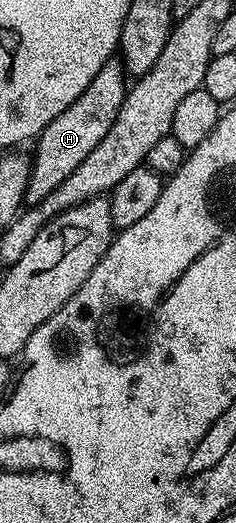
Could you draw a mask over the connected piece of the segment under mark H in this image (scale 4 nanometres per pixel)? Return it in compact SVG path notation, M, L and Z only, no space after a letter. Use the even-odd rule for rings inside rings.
M112 58L97 70L97 78L85 86L85 90L74 100L49 126L45 126L34 141L35 152L31 156L31 173L29 174L29 186L25 190L25 201L28 205L40 204L89 154L97 147L97 142L109 134L109 126L117 122L117 114L127 97L129 77L124 69L122 59Z

